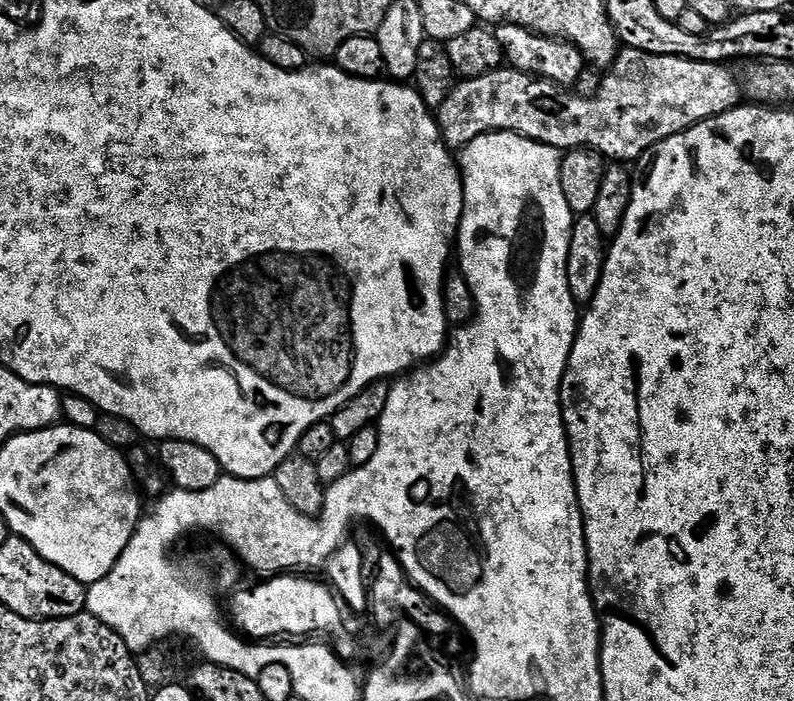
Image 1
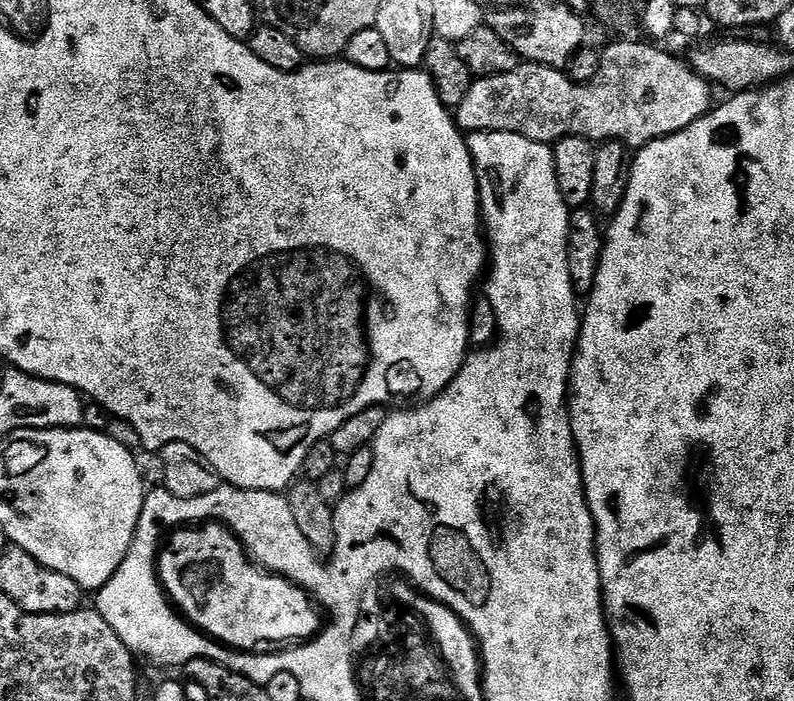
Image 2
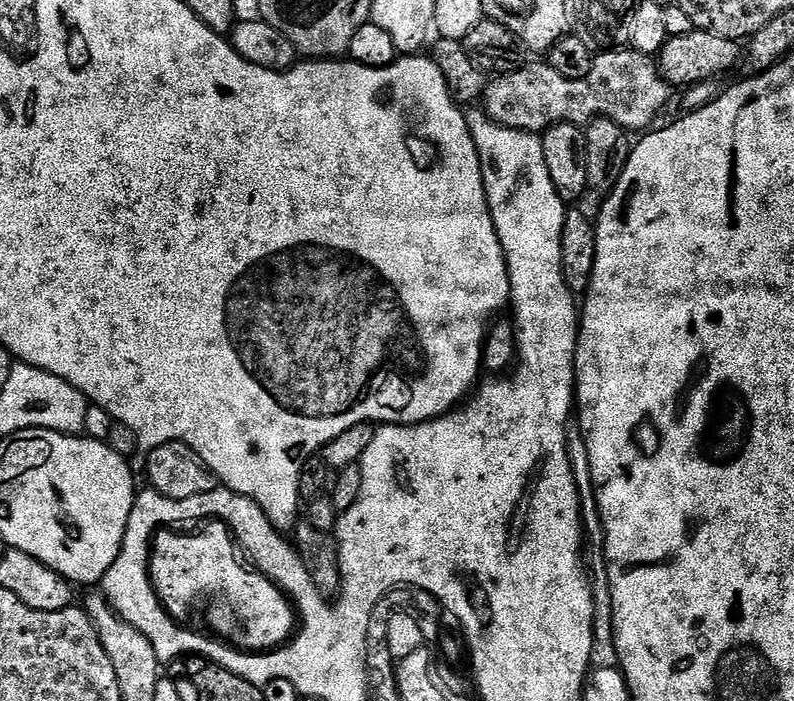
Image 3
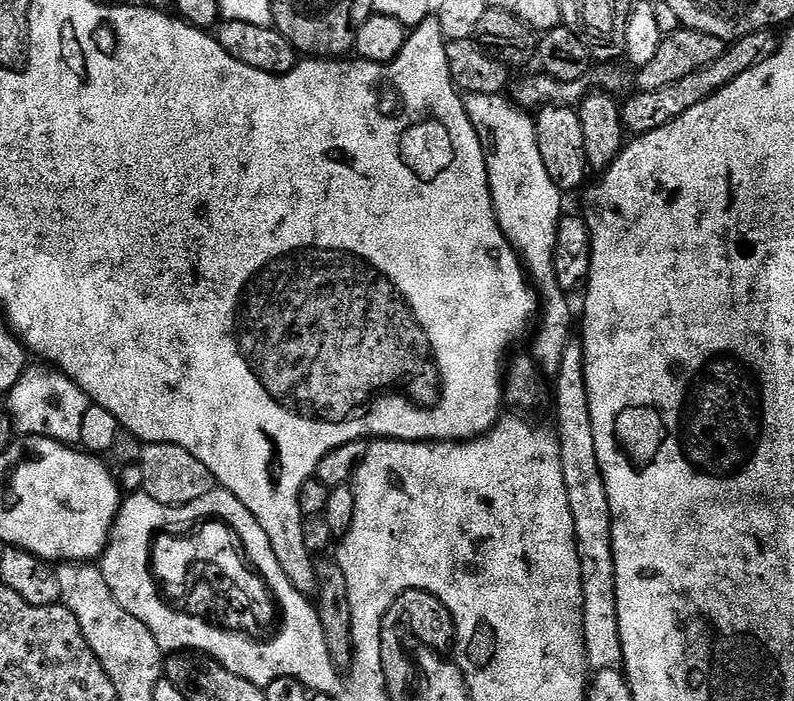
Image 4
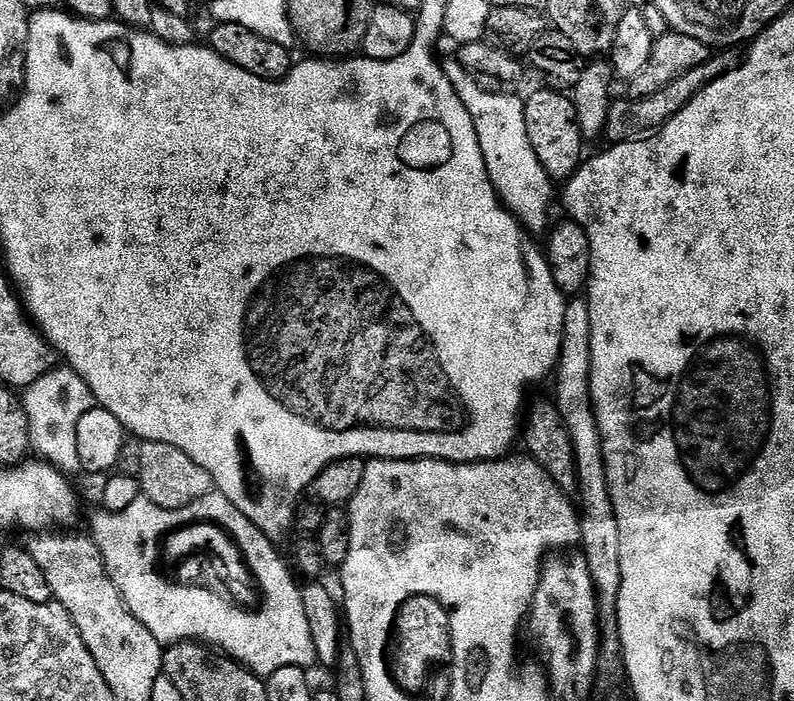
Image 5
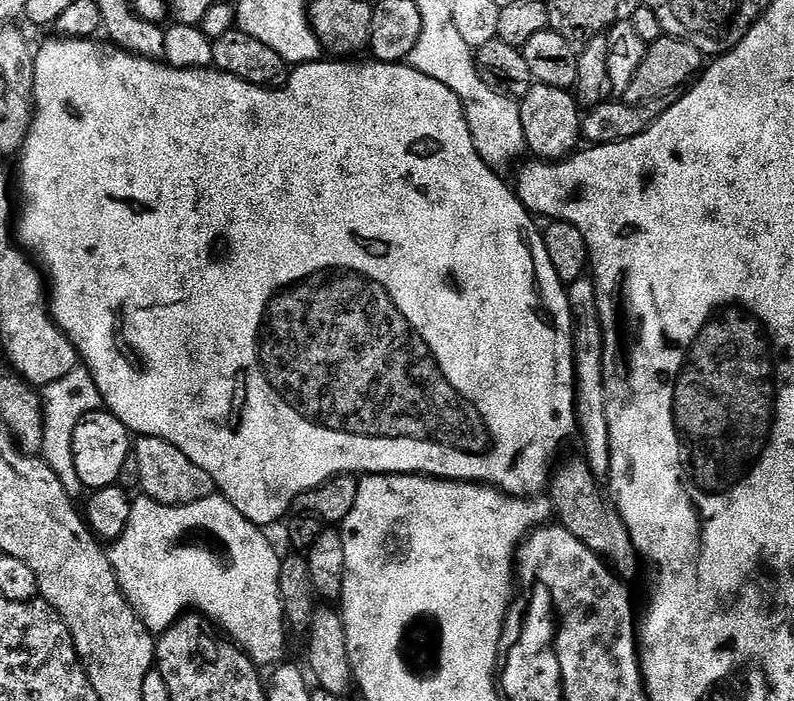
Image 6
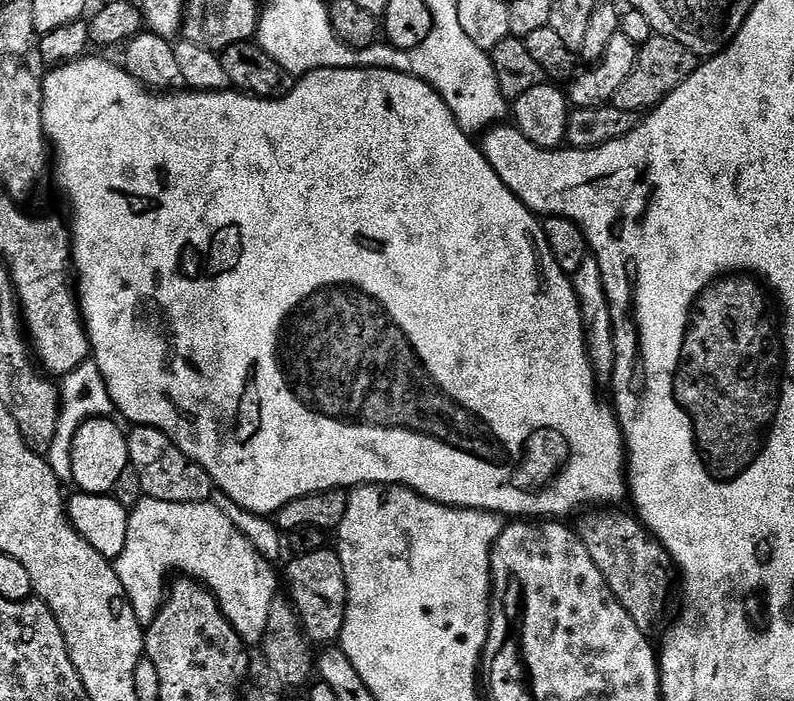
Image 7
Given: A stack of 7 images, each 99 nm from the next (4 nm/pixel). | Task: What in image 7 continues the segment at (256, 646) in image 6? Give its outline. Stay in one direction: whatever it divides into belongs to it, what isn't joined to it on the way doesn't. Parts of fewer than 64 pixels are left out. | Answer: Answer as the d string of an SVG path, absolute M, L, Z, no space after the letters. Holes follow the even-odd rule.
M144 496L129 511L129 533L126 534L125 549L114 560L116 573L130 598L130 606L134 606L134 614L138 614L141 624L145 626L151 624L160 612L160 606L166 599L166 585L170 577L173 574L183 574L185 577L200 581L204 587L213 592L226 618L234 626L234 630L238 630L244 643L255 646L263 641L270 606L278 599L276 572L268 565L268 560L276 560L281 552L283 554L284 542L280 530L269 517L246 511L227 498L222 502L225 513L216 502L183 504L162 502Z

